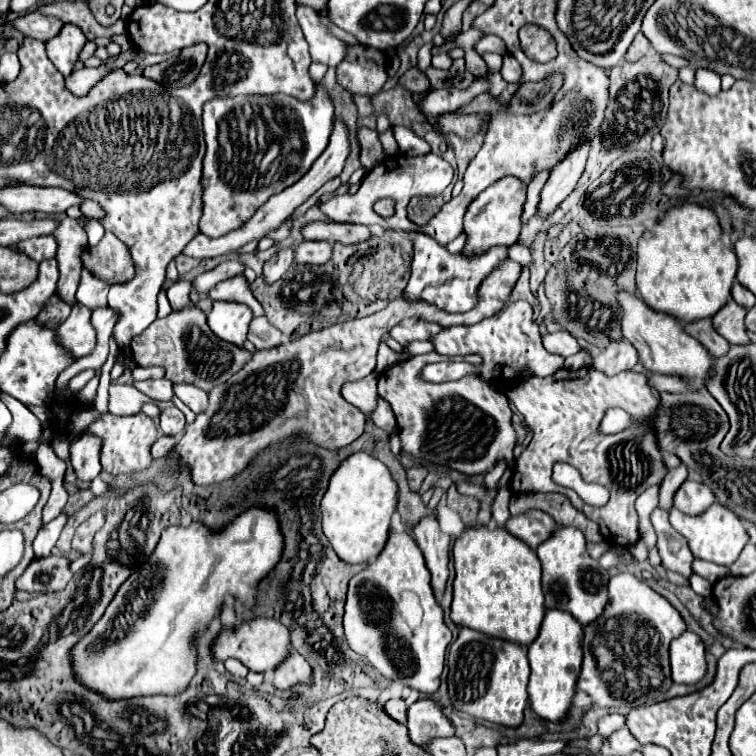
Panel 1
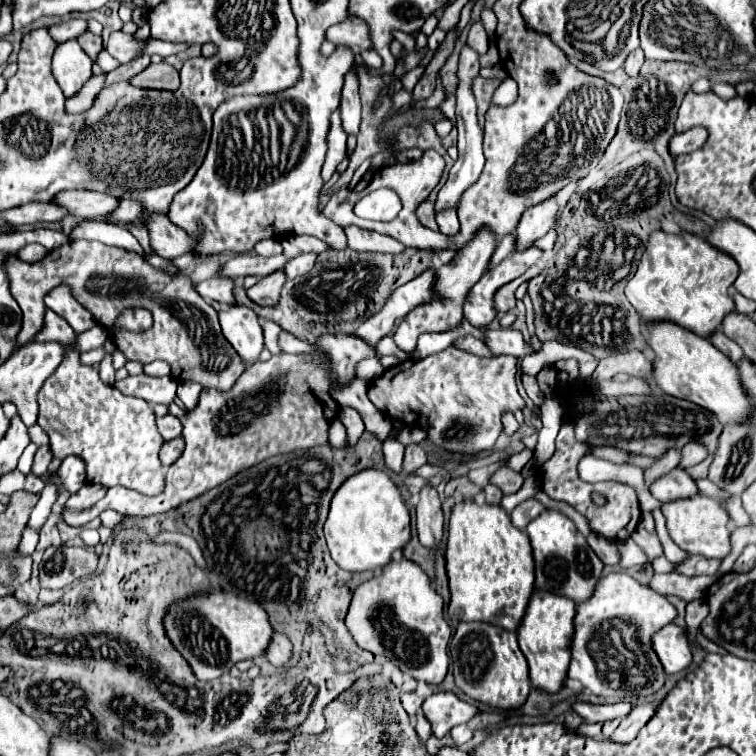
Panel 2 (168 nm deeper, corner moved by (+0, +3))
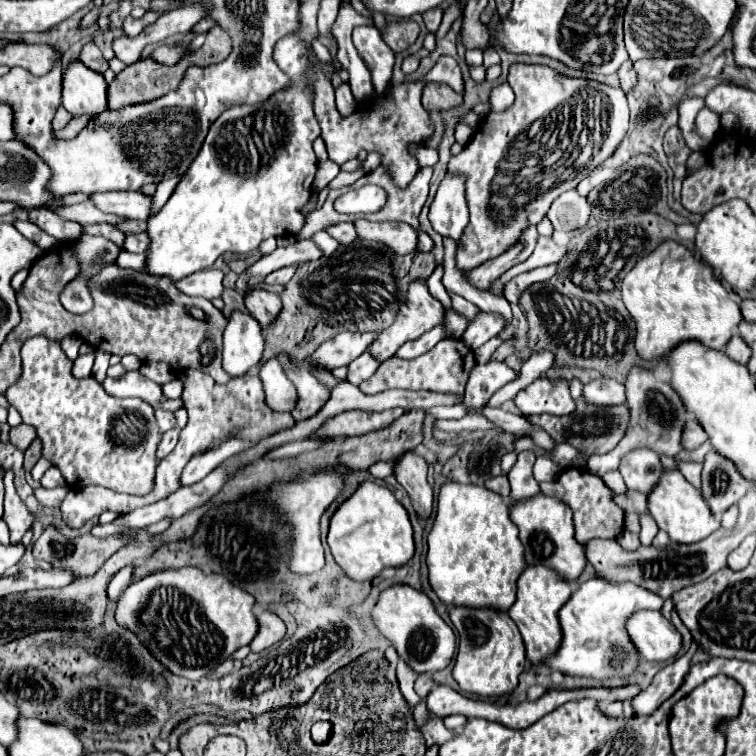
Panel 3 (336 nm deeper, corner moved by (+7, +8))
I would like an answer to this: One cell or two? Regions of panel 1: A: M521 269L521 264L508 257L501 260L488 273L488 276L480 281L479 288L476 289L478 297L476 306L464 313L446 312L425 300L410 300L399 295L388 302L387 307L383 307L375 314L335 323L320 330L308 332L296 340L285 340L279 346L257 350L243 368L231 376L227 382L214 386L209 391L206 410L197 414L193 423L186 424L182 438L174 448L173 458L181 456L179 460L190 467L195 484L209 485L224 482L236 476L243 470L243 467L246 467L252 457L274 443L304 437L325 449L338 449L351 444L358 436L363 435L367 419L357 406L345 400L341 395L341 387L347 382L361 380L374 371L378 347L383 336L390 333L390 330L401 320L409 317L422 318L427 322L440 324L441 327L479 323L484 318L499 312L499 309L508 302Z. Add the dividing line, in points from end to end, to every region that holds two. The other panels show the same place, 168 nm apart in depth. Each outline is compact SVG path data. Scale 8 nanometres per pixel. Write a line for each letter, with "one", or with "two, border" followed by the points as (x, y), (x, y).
A: one

